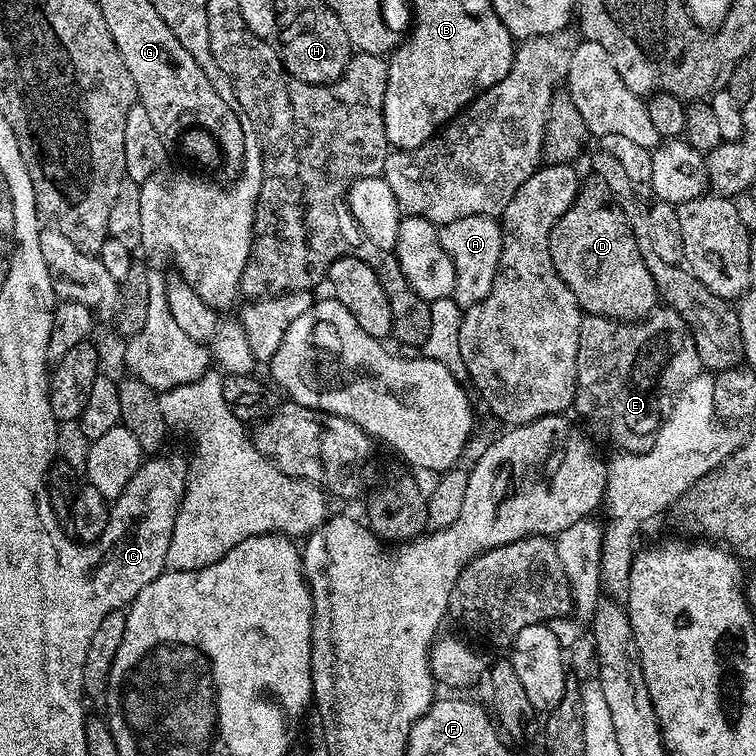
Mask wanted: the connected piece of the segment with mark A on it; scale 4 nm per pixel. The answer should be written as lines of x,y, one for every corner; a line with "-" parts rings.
471,216
470,218
458,218
454,222
443,225
440,228
440,241
450,254
450,262
454,262
454,290
451,299
456,301
461,310
474,306
490,294
490,286
494,286
494,274
498,270
498,258
502,258
502,230
501,221
490,216

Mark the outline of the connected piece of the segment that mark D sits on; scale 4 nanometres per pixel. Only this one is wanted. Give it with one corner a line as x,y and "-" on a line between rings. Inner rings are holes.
589,178
581,183
570,210
566,210
566,214
562,214
562,218
558,218
558,222
550,234
550,258
554,262
554,270
558,270
562,282
566,282
566,286
570,286
581,313
627,322
645,319
658,307
654,280
646,268
642,254
639,253
634,230
630,230
630,222
626,222
626,214
622,214
622,206
618,206
614,194
610,194
610,186
606,186
606,182

